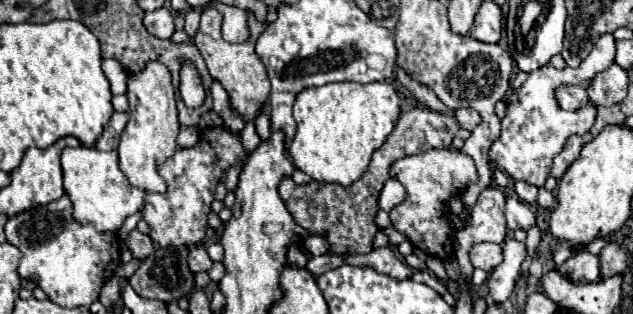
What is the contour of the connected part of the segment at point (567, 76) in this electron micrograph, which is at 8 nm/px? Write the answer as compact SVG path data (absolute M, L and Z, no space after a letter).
M610 33L600 35L590 55L576 67L576 71L570 71L570 67L554 69L550 63L532 71L522 87L514 89L506 99L506 117L500 121L500 137L490 145L488 157L494 161L504 173L512 177L512 181L526 181L534 187L544 187L544 181L550 173L550 165L554 155L558 155L564 149L564 143L570 135L584 135L594 125L594 117L572 117L572 113L560 109L556 103L556 89L562 85L578 85L588 87L590 81L604 69L608 69L614 63L616 47L614 37Z

